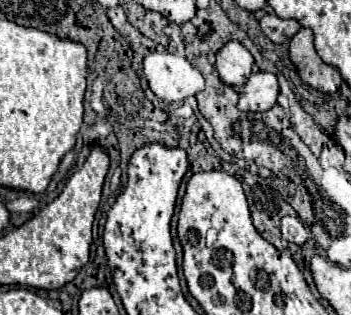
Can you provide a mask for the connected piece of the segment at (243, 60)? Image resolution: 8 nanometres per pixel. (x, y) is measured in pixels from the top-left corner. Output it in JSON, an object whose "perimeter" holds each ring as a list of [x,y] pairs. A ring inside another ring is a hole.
{"perimeter":[[[227,42],[217,52],[215,68],[219,72],[219,78],[227,86],[241,86],[247,82],[251,68],[253,68],[253,56],[241,42]]]}

